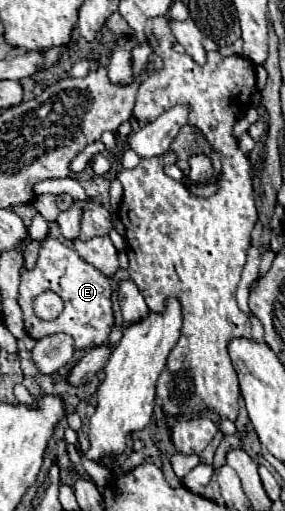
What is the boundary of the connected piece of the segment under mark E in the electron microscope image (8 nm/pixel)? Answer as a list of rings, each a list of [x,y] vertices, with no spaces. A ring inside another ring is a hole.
[[[47,236],[41,242],[39,248],[39,258],[35,262],[33,270],[21,270],[21,286],[19,286],[19,298],[17,298],[21,310],[23,310],[23,320],[25,320],[25,330],[31,338],[41,340],[51,334],[69,334],[73,338],[75,350],[85,350],[91,346],[101,346],[109,338],[109,332],[113,328],[113,312],[111,312],[111,284],[105,274],[101,274],[95,266],[85,262],[73,248],[65,246],[57,238]],[[43,292],[55,292],[65,308],[55,320],[41,320],[35,314],[35,298]]]

